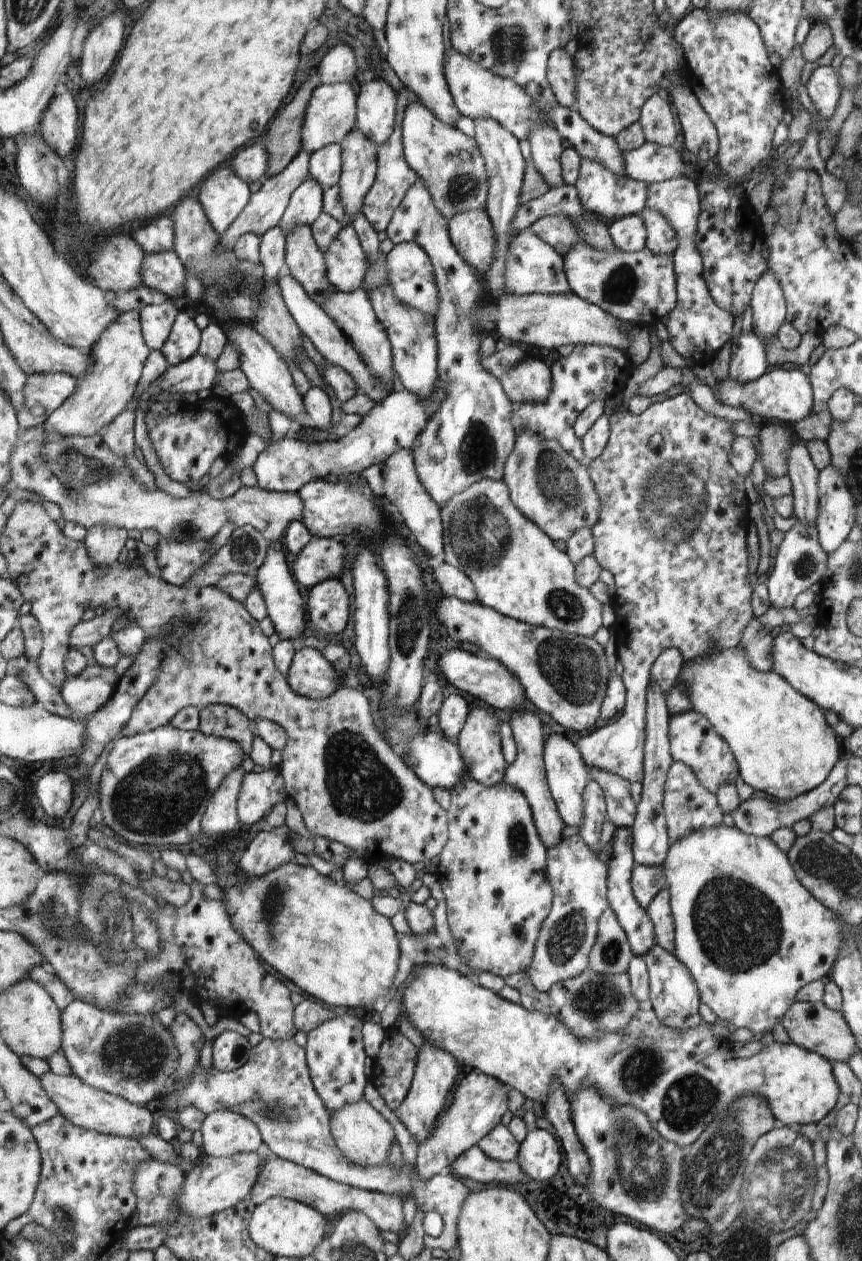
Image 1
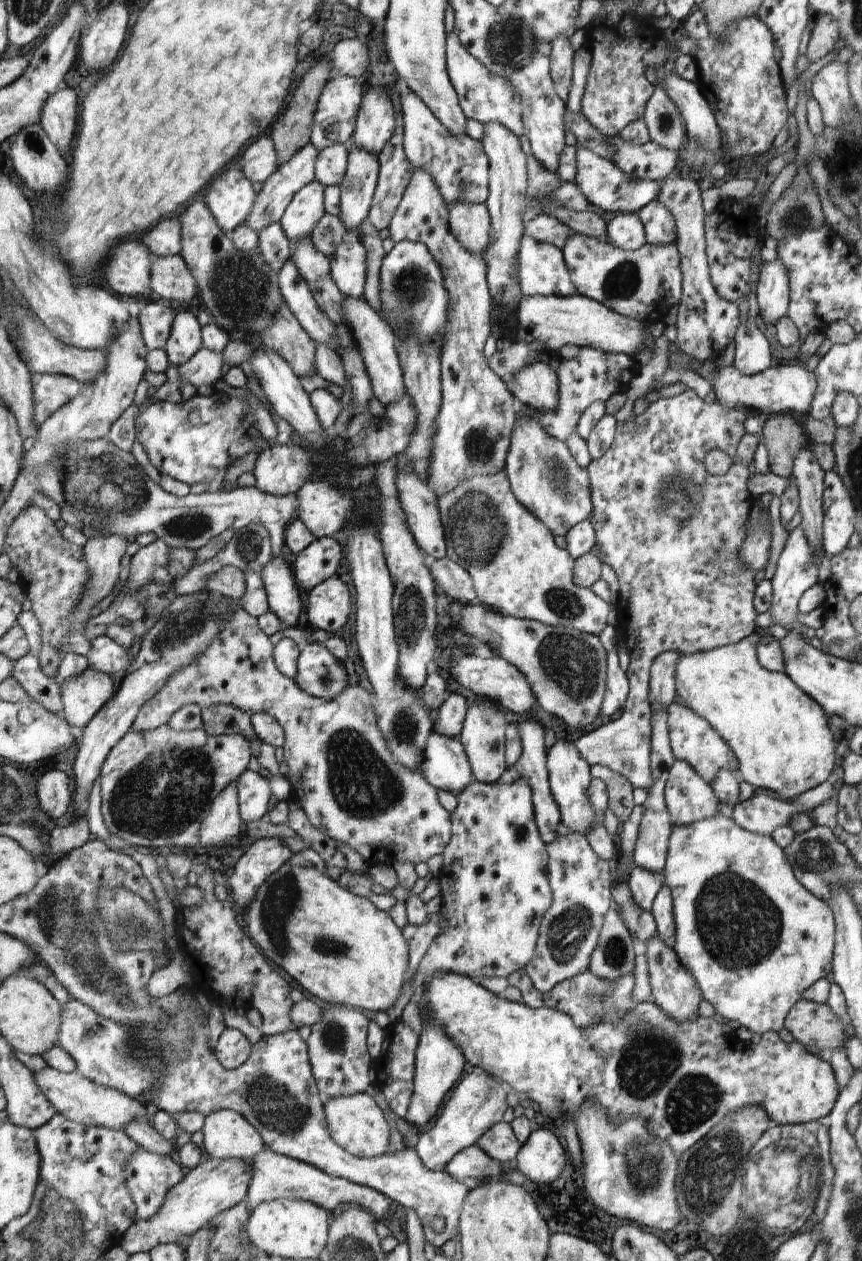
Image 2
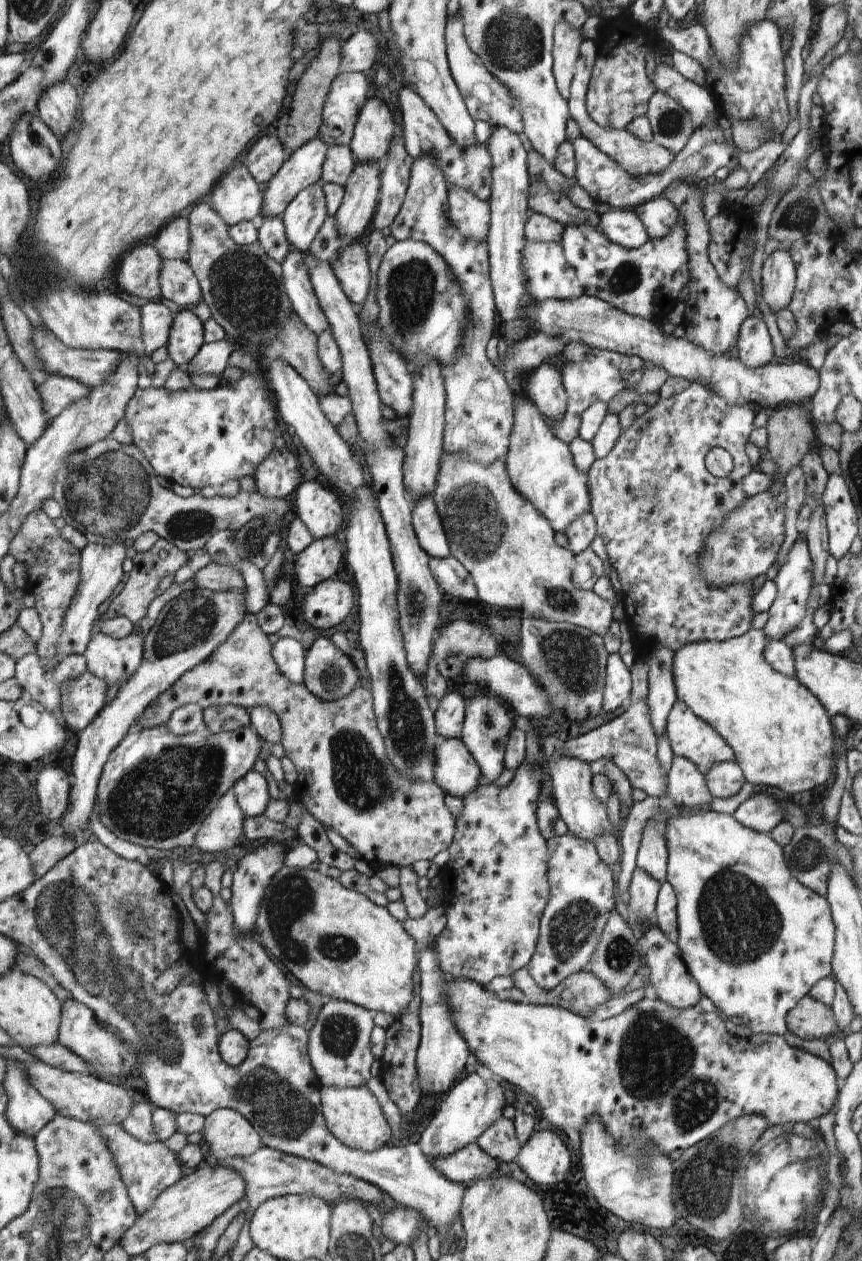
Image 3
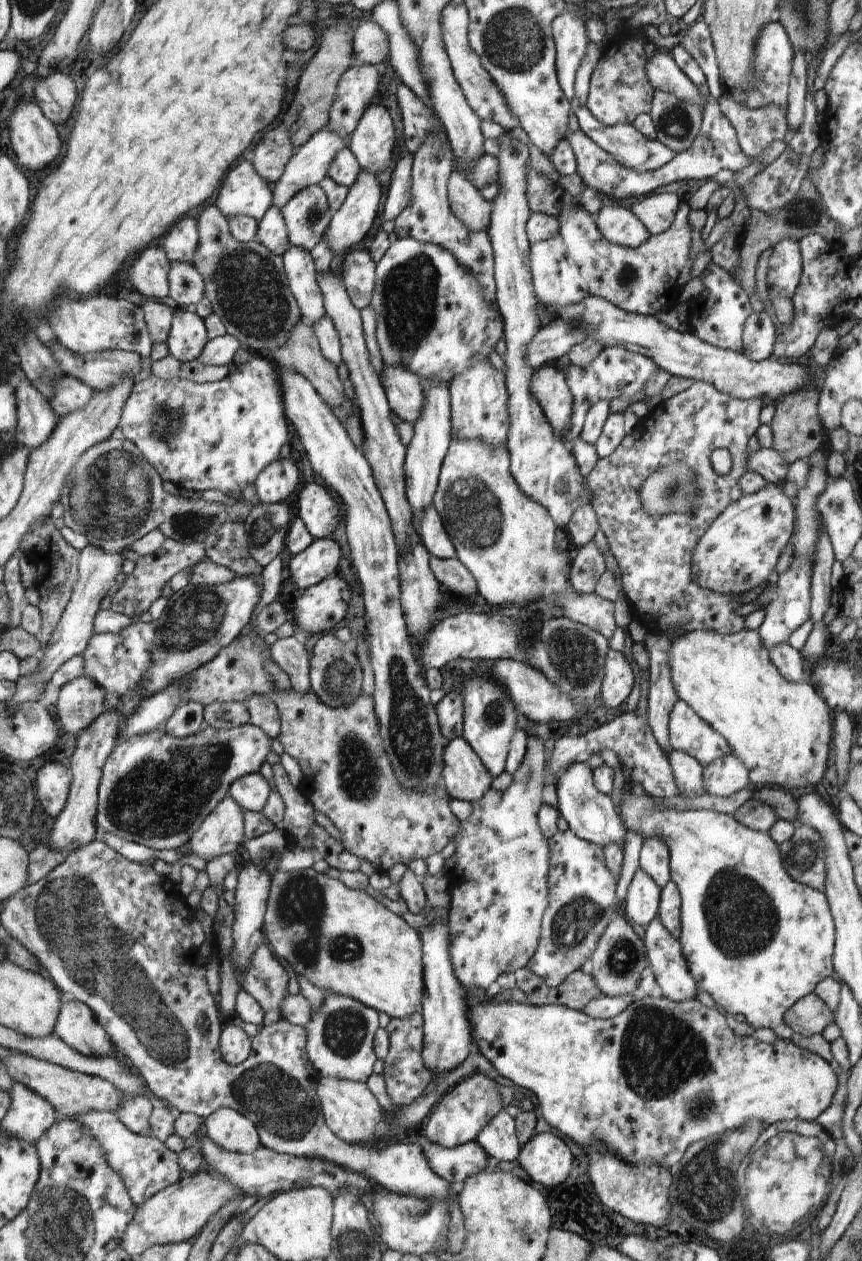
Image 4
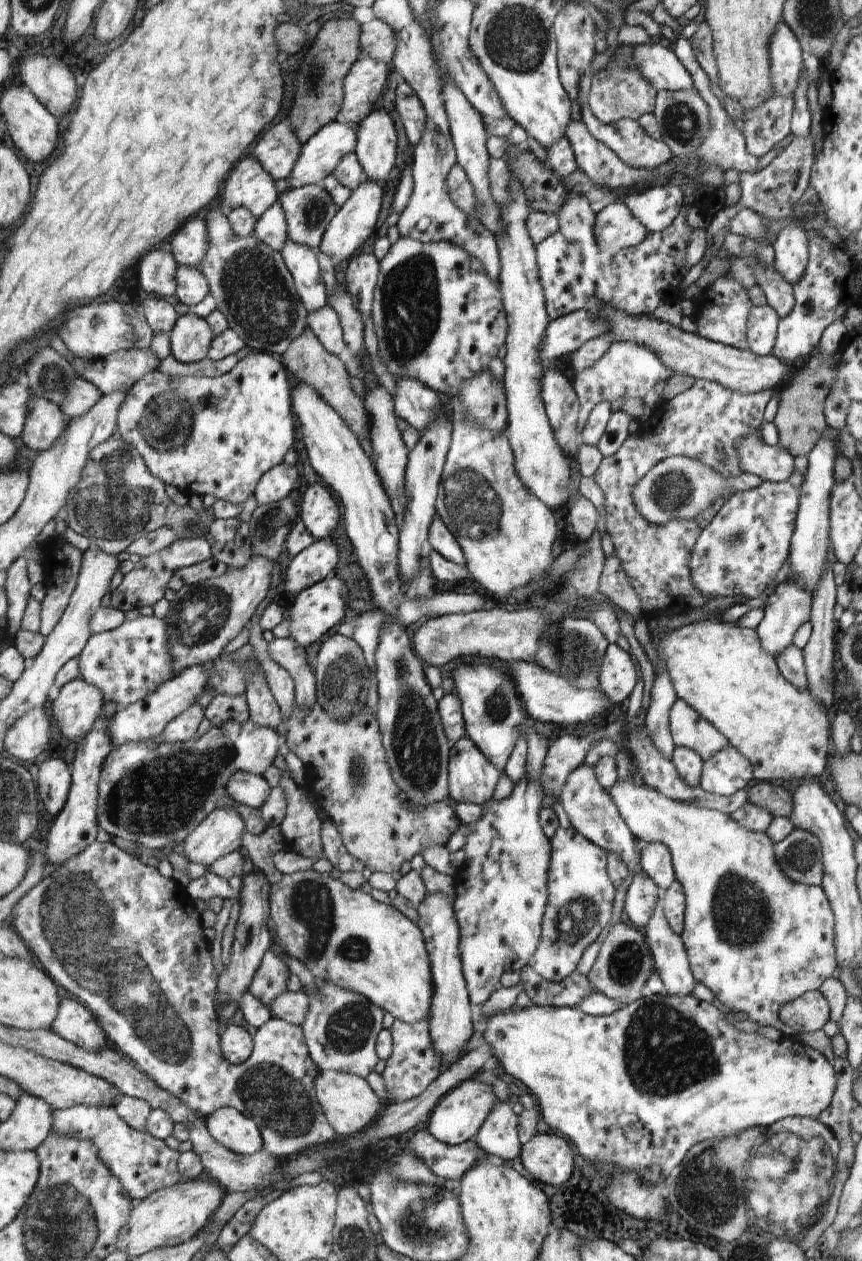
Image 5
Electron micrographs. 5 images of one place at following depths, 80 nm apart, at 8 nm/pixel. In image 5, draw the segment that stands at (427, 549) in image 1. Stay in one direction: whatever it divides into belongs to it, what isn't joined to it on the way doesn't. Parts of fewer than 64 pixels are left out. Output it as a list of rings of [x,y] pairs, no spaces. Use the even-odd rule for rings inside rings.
[[[436,514],[433,516],[429,526],[428,542],[432,549],[440,553],[446,560],[465,566],[466,560],[464,550],[450,532],[449,527],[442,522],[442,519]]]

